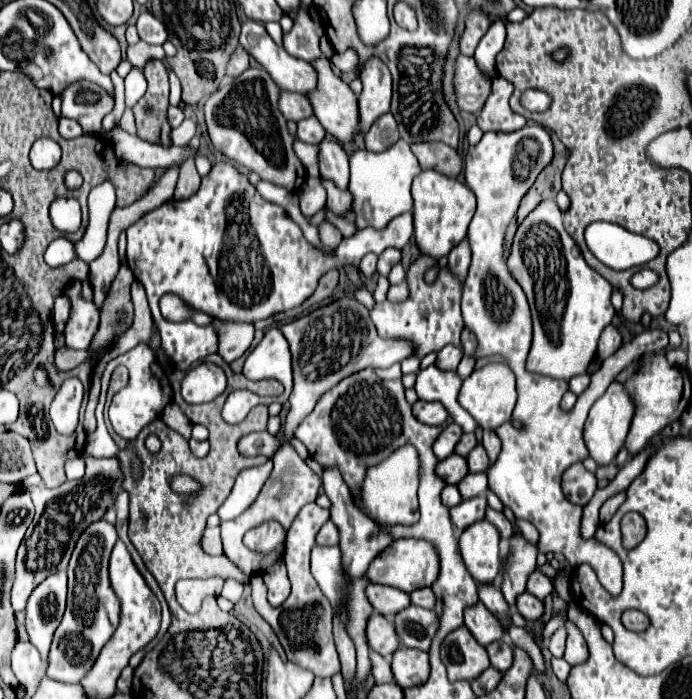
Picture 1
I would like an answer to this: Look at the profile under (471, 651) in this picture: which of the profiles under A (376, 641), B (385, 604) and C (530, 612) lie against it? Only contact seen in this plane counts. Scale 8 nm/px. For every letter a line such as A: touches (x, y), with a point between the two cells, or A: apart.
A: apart
B: apart
C: apart

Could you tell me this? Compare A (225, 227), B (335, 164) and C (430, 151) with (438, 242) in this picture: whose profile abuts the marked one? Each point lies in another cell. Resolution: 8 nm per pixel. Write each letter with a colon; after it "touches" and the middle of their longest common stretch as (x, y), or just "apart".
A: touches (413, 223)
B: apart
C: touches (441, 173)

